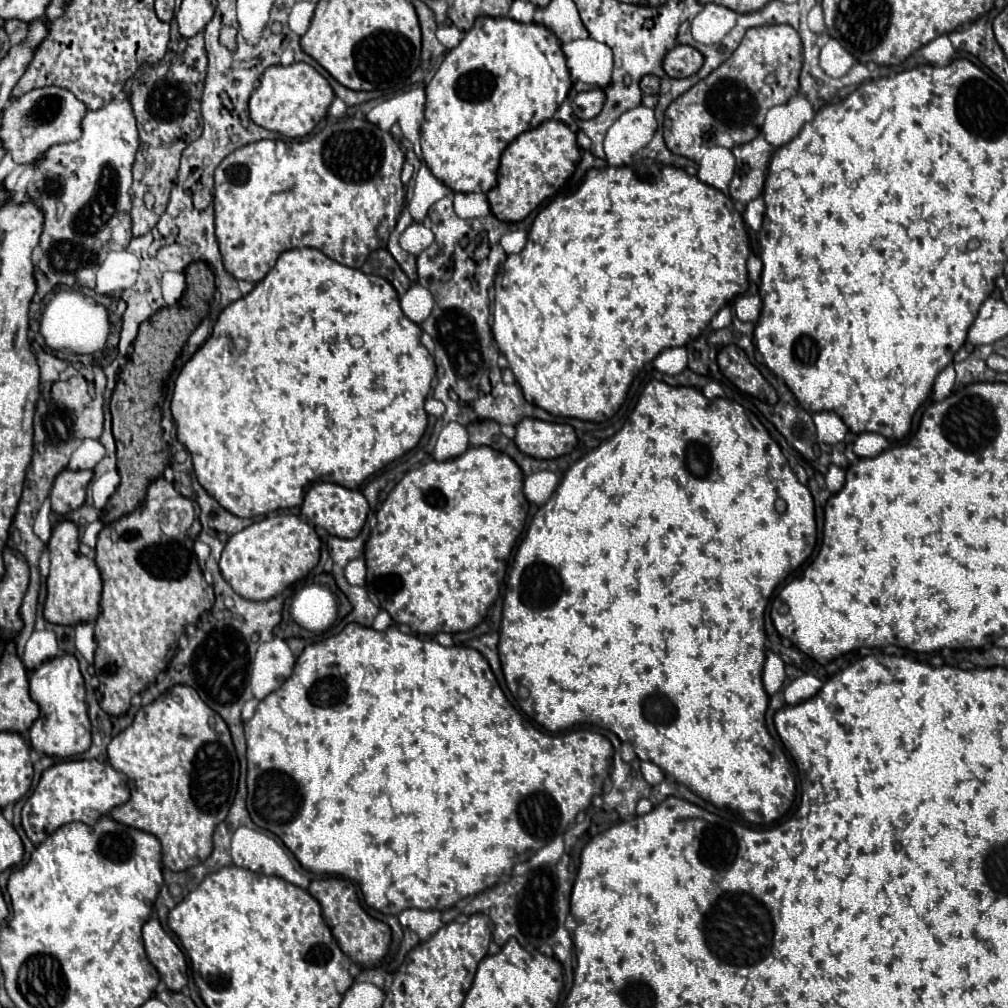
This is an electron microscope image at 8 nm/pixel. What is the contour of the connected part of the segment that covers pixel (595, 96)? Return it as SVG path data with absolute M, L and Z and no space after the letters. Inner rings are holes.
M590 89L590 91L582 91L576 95L576 99L572 101L572 109L574 115L578 119L592 119L602 111L604 105L604 91L602 89Z

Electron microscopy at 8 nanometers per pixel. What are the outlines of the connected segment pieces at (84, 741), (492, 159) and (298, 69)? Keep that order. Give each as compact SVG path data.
M64 653L48 659L30 673L30 695L40 707L40 717L32 723L28 735L32 747L42 755L70 757L90 747L90 719L84 701L84 679L74 655Z
M478 17L458 47L450 49L432 81L426 85L426 119L422 123L422 155L430 171L452 191L490 191L502 151L520 133L552 119L568 97L572 79L556 35L540 23L520 23L508 17Z
M292 63L288 67L268 67L260 77L260 85L254 89L248 107L250 117L256 125L290 139L298 139L308 135L318 125L318 121L326 115L332 99L332 87L314 67L310 67L308 63Z

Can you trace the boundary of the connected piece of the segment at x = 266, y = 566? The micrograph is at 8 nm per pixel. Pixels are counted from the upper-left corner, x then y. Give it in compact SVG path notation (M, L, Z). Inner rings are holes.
M272 515L232 535L222 551L220 571L230 587L244 599L266 601L294 581L306 577L320 559L320 539L312 525L296 515Z

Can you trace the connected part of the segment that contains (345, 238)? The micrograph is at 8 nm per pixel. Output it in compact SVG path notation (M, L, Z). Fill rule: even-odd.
M356 117L332 121L304 141L256 141L236 149L224 157L214 173L216 237L226 271L236 279L258 283L278 255L294 247L314 247L346 267L360 269L372 251L386 247L388 235L402 213L402 163L404 153L394 137Z

